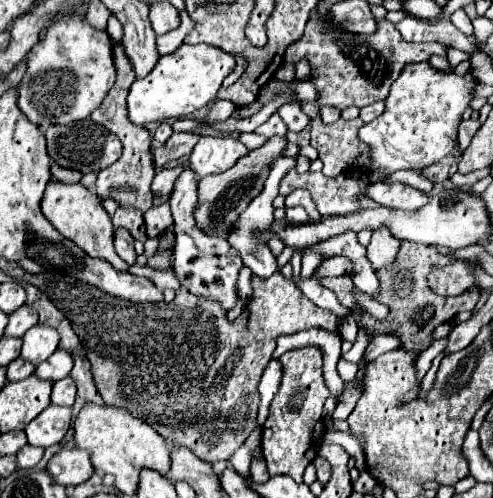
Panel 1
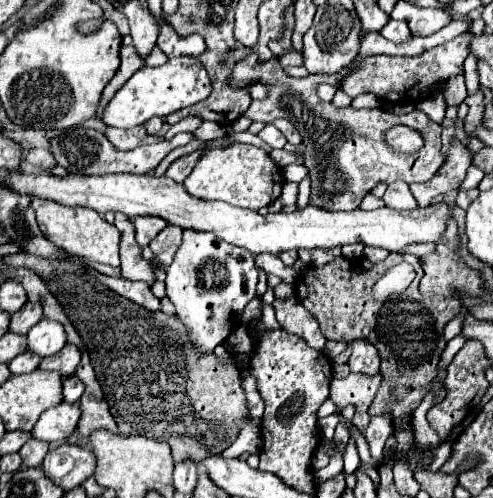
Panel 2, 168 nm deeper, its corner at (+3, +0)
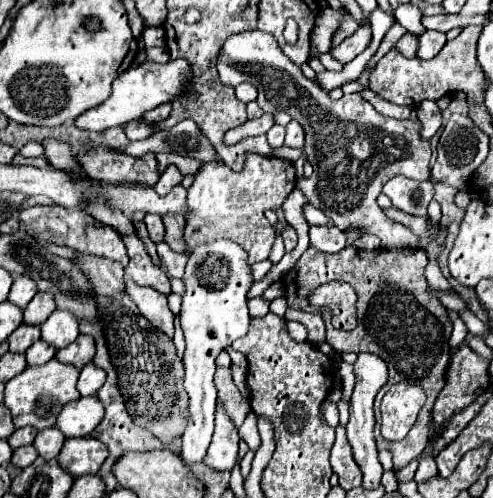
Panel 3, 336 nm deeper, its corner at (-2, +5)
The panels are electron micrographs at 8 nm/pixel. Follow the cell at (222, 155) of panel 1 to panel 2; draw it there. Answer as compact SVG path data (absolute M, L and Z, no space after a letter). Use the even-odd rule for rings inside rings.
M233 144L225 150L211 148L197 162L195 170L183 182L185 190L201 200L221 200L231 206L259 210L269 206L281 196L281 188L285 184L283 170L271 160L267 152L249 144Z

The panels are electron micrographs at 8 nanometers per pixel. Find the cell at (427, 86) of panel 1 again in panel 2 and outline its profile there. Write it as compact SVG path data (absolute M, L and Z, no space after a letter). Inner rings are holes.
M395 126L395 128L387 130L385 138L399 152L415 152L423 146L421 134L413 128L407 128L407 126Z

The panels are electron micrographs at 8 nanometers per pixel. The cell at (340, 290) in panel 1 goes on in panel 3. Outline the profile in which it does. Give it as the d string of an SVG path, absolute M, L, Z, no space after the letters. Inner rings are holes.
M346 247L340 253L328 255L320 253L316 249L306 249L304 255L298 259L292 271L284 275L284 289L288 307L312 311L308 303L308 295L320 287L322 283L328 283L332 279L346 281L354 287L358 295L358 325L354 331L326 331L326 341L340 353L360 353L370 351L380 355L390 369L390 379L384 385L388 389L392 383L416 383L426 391L426 403L418 413L416 423L412 425L410 433L402 441L386 441L380 433L380 401L382 393L376 395L374 411L376 411L376 445L378 449L388 449L394 455L394 467L402 469L410 461L414 461L422 449L428 443L426 431L430 423L430 409L434 407L434 401L438 393L444 387L444 371L448 365L448 339L452 333L452 321L448 317L448 311L444 309L442 301L434 297L428 291L428 283L424 277L424 265L428 265L424 249L408 249L408 251L360 251L356 247Z

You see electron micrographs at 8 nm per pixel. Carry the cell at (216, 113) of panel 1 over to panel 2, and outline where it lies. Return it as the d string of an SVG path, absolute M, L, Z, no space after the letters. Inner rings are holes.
M189 116L189 118L183 118L181 122L177 122L177 124L173 124L169 130L167 130L167 134L163 136L165 140L171 140L175 134L179 134L179 132L193 132L197 126L201 124L201 120L199 118L195 118L195 116Z

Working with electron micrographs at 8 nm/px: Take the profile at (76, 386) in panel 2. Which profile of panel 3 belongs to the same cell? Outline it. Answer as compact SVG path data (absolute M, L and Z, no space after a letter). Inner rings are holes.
M88 363L86 367L82 367L80 377L78 377L78 391L82 397L86 395L96 395L96 391L104 385L106 379L106 371L96 367L94 363Z

